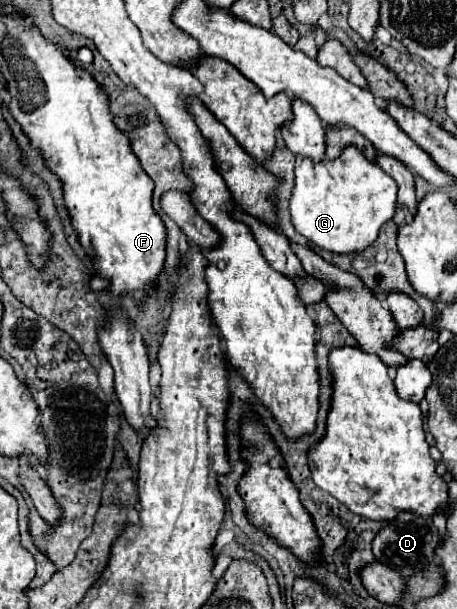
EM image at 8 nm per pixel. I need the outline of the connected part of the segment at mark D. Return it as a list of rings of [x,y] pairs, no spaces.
[[[403,511],[393,521],[387,521],[373,539],[373,555],[379,563],[395,569],[403,579],[431,567],[435,559],[435,549],[441,543],[441,535],[433,525],[431,517]]]

